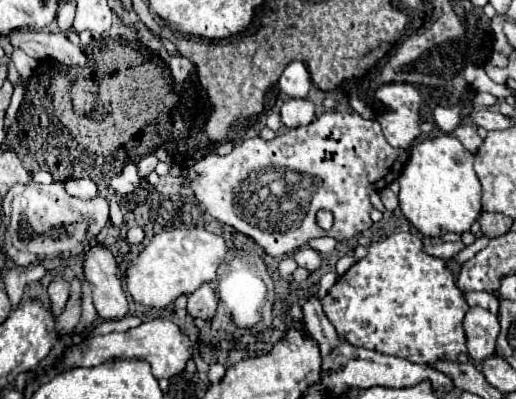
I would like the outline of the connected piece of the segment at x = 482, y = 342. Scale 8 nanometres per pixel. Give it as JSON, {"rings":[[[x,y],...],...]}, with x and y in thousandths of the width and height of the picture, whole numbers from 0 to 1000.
{"rings":[[[911,769],[899,794],[903,875],[919,905],[938,905],[957,890],[957,860],[965,845],[965,799],[957,784],[934,769]]]}

